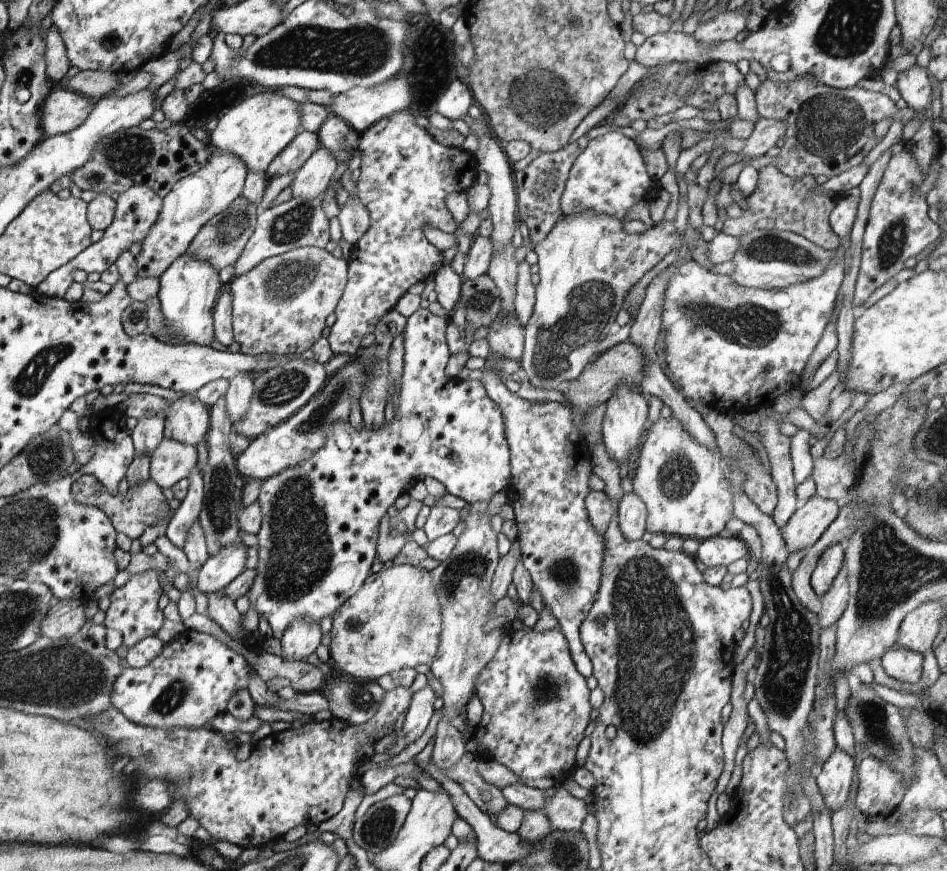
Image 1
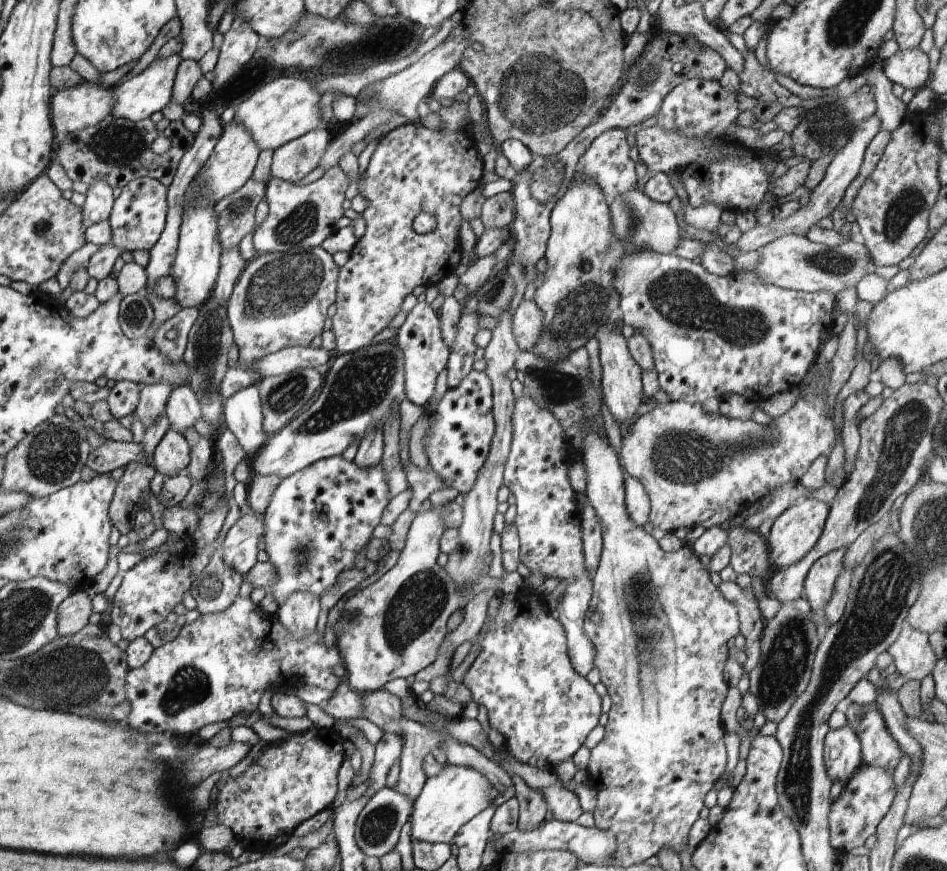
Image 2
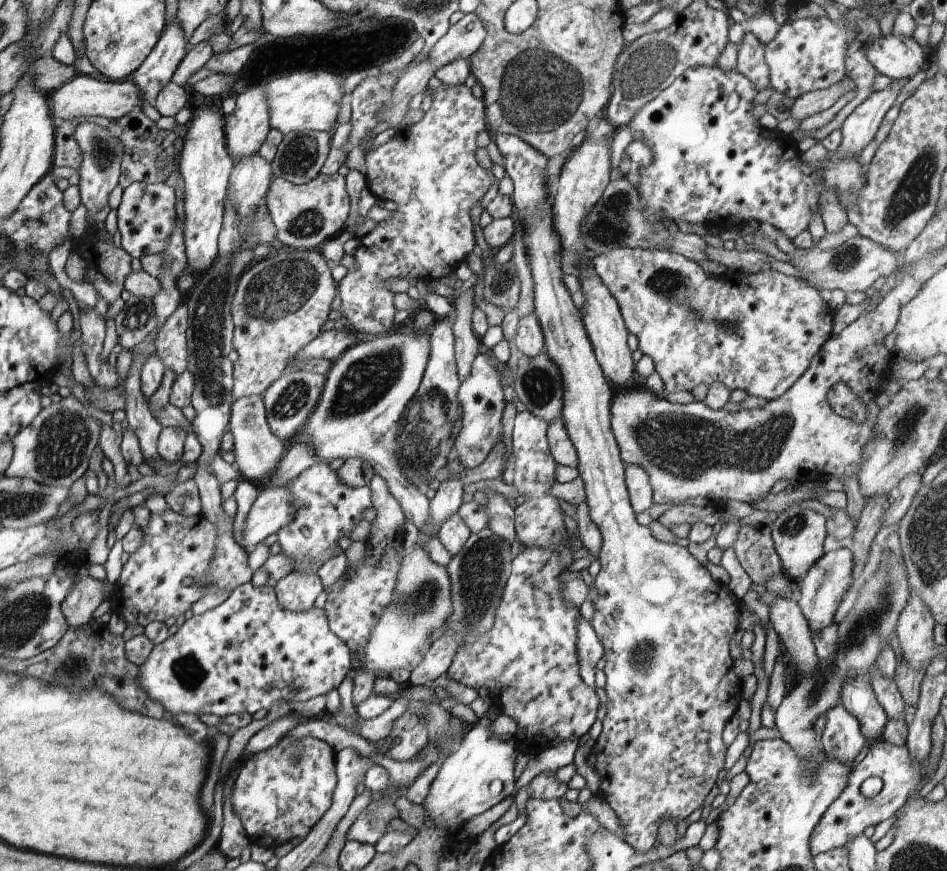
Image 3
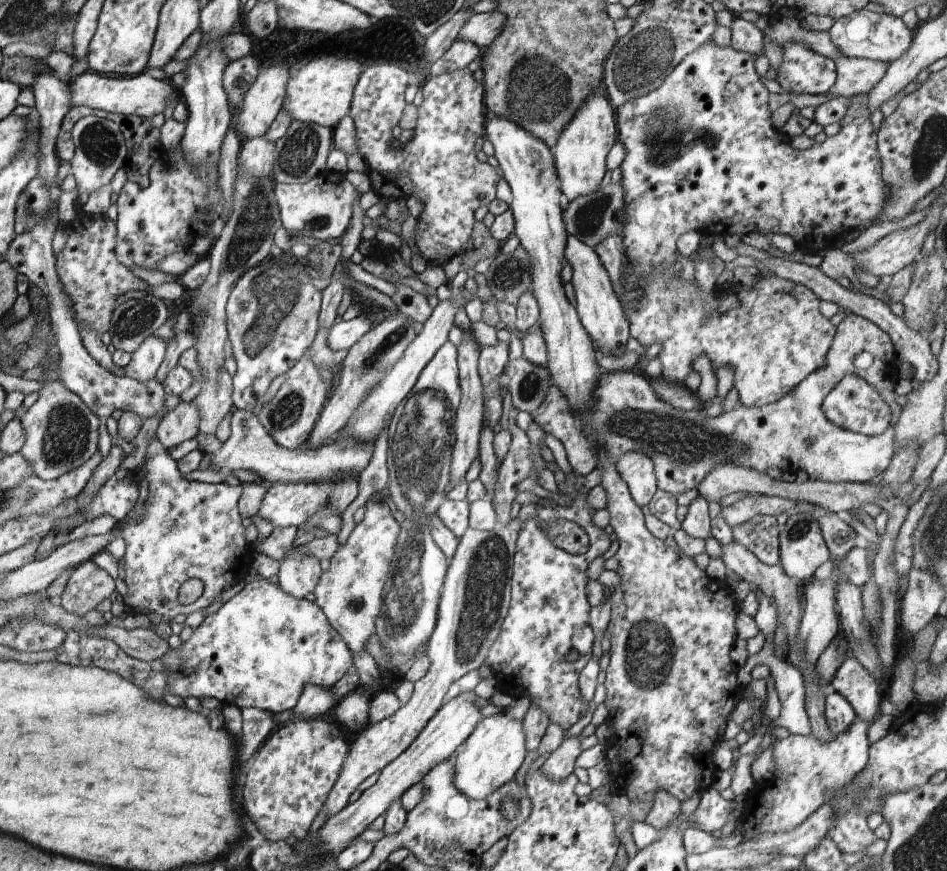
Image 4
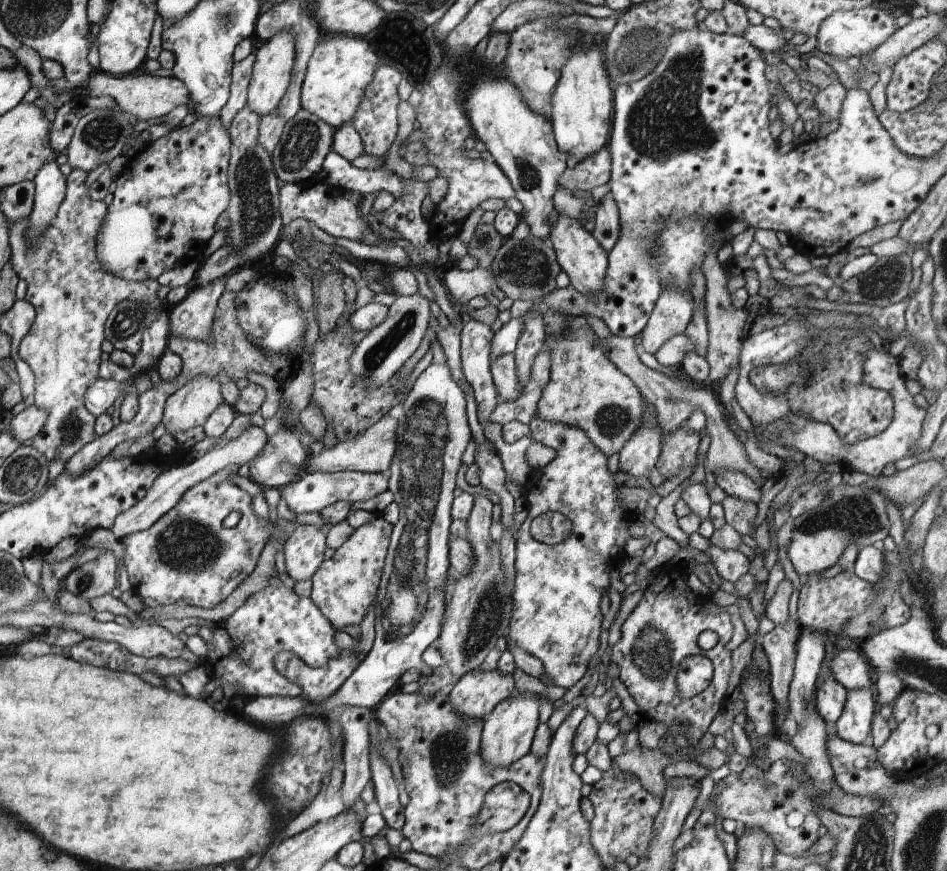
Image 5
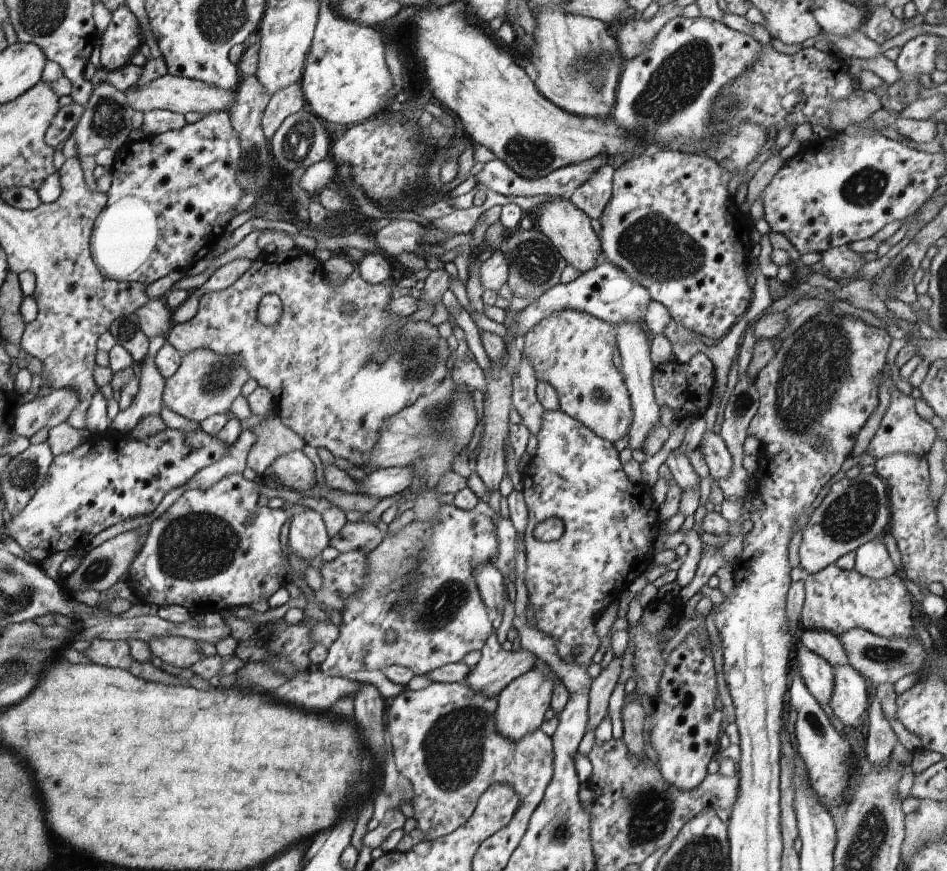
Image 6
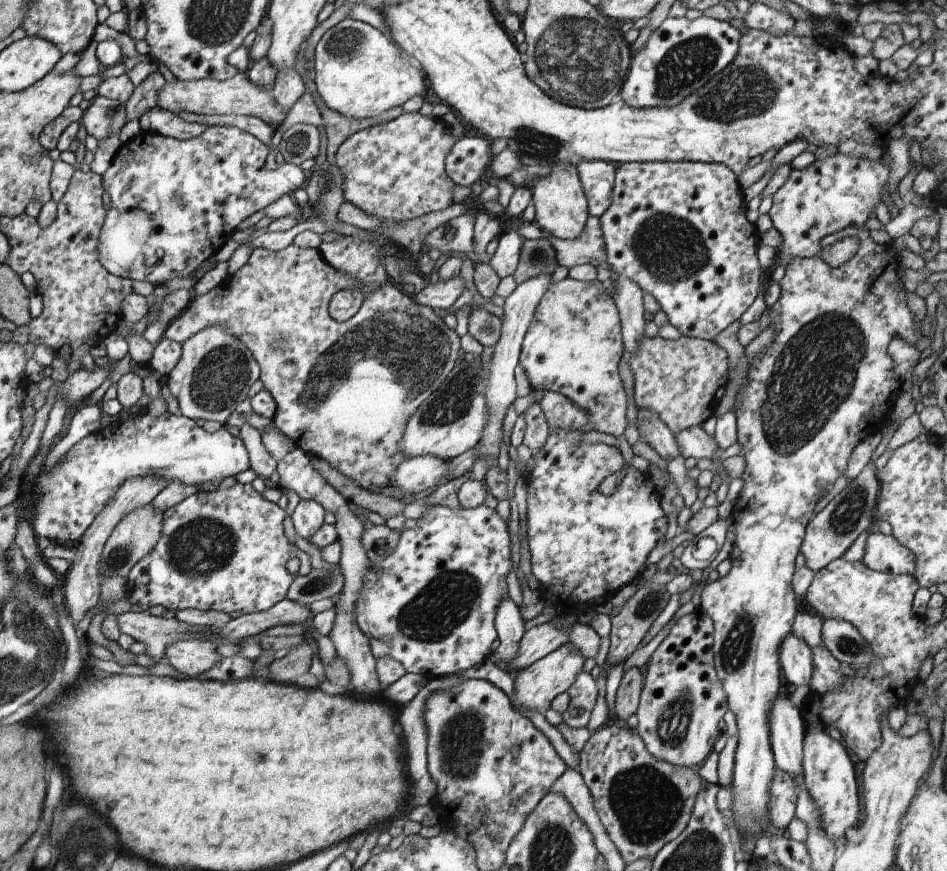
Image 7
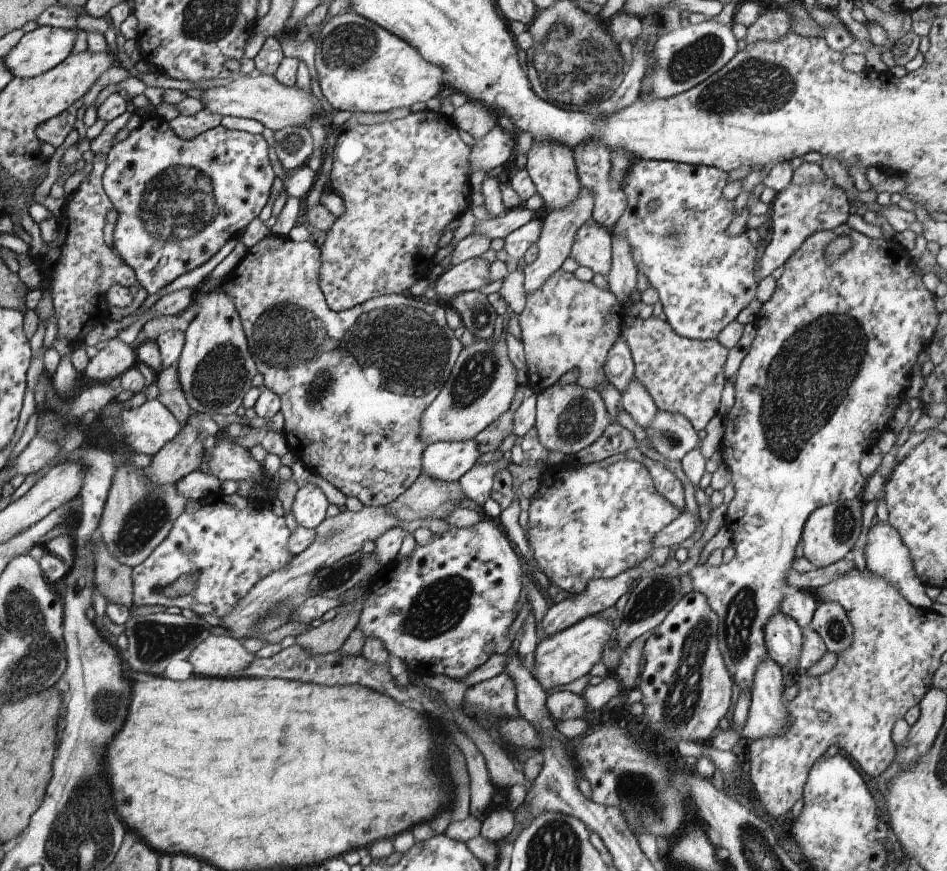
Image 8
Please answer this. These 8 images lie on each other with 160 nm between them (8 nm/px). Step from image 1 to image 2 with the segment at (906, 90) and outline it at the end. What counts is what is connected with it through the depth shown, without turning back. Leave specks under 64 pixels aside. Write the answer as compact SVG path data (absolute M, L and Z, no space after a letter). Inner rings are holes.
M919 47L908 50L898 49L887 59L881 60L884 74L893 82L906 89L922 90L928 86L931 76L928 56Z

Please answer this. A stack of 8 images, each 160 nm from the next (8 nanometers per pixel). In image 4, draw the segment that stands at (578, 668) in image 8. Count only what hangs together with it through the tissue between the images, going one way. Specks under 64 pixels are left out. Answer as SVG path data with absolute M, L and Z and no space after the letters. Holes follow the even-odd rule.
M500 712L483 718L455 754L455 787L459 792L463 792L464 795L468 795L472 799L482 800L498 790L506 781L515 778L514 775L518 772L518 768L522 766L526 753L522 721L513 719L507 712Z

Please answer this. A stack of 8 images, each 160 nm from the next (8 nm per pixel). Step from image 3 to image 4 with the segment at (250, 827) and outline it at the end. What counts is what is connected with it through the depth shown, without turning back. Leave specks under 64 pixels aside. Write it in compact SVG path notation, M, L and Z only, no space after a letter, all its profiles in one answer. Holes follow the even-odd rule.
M295 719L281 724L262 743L254 763L242 776L242 798L246 816L254 820L255 827L270 840L284 840L294 835L296 839L306 839L309 828L318 811L324 808L329 792L337 783L345 756L349 753L344 740L333 733L334 725L326 720Z

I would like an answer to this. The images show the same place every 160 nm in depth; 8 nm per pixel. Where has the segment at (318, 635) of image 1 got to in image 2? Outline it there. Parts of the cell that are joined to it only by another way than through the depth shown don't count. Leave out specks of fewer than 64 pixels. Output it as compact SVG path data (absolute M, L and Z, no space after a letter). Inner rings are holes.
M310 591L293 592L278 607L275 617L298 638L307 637L318 622L320 598Z

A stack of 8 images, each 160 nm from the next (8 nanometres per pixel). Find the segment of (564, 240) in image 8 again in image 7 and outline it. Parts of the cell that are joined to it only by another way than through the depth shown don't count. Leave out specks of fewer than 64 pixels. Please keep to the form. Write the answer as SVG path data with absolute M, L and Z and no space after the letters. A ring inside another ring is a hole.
M548 271L540 273L538 276L529 278L523 283L517 285L516 289L508 298L505 298L504 320L502 320L502 328L499 330L499 338L494 352L493 358L489 362L489 383L487 386L487 407L491 416L488 424L483 430L481 440L478 444L479 454L484 458L488 455L498 455L500 448L500 440L502 437L501 426L503 425L506 409L514 400L516 396L516 379L514 378L514 368L519 364L519 356L521 353L521 344L525 337L526 331L530 326L532 317L535 315L537 304L540 302L542 296L552 282L552 274Z

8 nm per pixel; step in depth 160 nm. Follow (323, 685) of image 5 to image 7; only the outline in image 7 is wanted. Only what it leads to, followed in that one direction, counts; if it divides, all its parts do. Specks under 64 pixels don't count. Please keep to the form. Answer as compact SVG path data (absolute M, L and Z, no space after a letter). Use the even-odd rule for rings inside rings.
M485 504L473 509L461 506L459 510L434 505L417 522L416 528L401 533L392 554L384 560L371 561L357 598L356 620L370 638L376 659L394 657L408 673L427 679L463 673L493 656L490 648L497 638L495 616L501 602L510 598L507 577L512 558L507 524Z

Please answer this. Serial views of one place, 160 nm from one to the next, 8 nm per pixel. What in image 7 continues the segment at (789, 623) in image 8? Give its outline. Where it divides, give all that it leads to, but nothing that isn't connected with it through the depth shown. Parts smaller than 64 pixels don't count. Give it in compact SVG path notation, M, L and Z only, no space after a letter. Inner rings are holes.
M792 632L782 640L778 654L784 682L795 687L809 685L813 671L811 648Z

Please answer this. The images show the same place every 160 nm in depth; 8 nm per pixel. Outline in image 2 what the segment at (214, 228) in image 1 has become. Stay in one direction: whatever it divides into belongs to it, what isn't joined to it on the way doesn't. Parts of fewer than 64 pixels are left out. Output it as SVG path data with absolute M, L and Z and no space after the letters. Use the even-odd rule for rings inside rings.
M250 177L237 191L215 204L224 248L238 247L247 234L254 234L256 206L265 198L267 184Z

